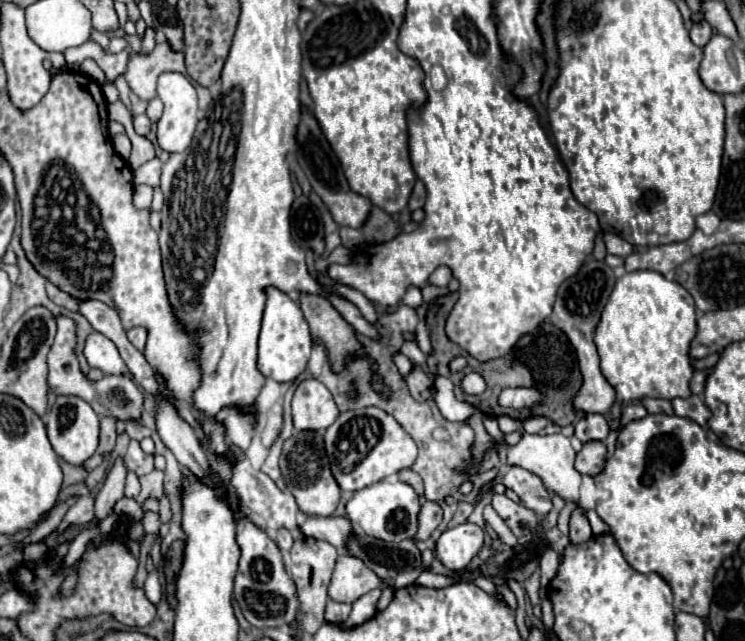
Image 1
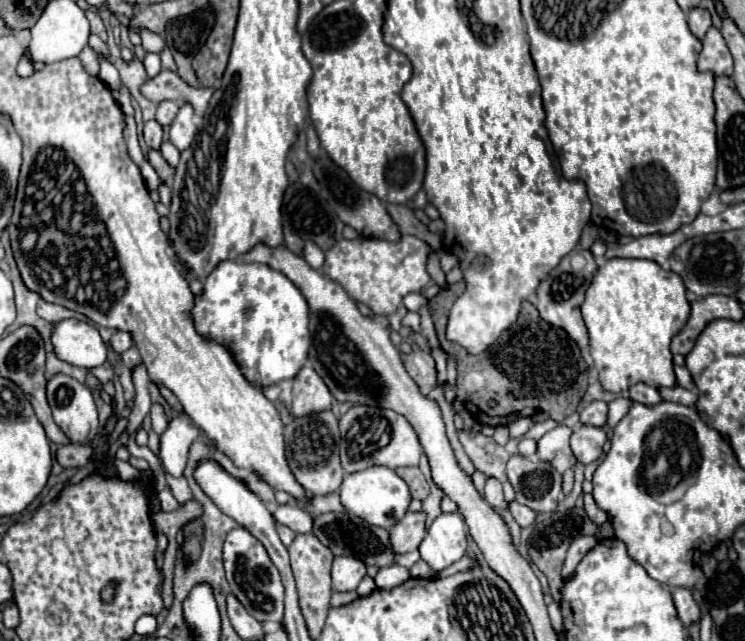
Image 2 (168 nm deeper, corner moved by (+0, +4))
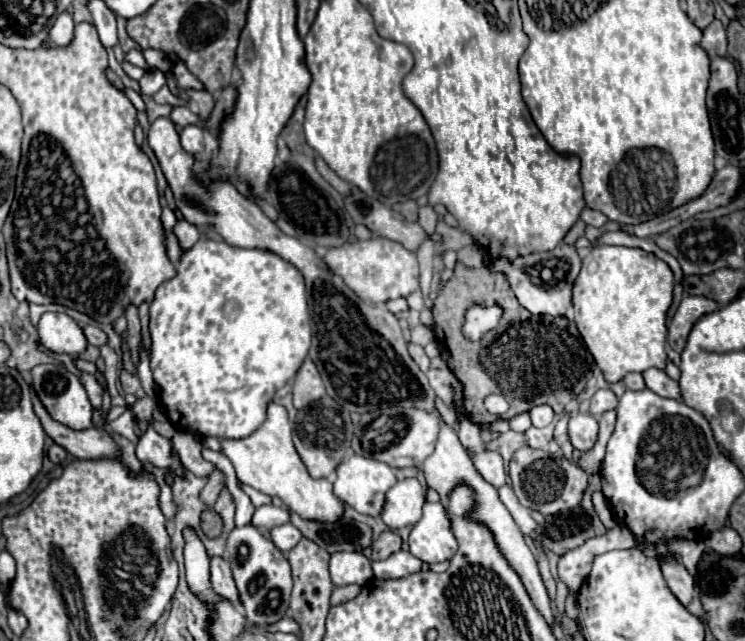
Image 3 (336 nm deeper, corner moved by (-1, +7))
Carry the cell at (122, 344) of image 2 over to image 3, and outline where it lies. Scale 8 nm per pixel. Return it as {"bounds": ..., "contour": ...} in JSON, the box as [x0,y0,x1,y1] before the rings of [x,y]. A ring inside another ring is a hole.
{"bounds":[84,326,108,346],"contour":[[[84,326],[84,334],[86,334],[86,340],[88,340],[88,344],[94,344],[94,346],[104,346],[104,344],[108,344],[108,336],[106,336],[106,332],[104,330],[100,330],[100,328],[94,328],[94,326]]]}

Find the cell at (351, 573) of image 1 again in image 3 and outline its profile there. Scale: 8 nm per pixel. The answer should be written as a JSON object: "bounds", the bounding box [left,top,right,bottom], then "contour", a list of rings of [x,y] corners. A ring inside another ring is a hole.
{"bounds":[330,552,372,586],"contour":[[[334,552],[330,558],[330,576],[334,586],[358,584],[364,586],[372,580],[372,566],[364,554],[358,552]]]}

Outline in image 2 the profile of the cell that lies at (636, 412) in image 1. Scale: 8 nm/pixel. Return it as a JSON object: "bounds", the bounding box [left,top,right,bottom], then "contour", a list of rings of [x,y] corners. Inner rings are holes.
{"bounds":[607,397,631,429],"contour":[[[621,397],[621,399],[615,399],[609,403],[609,419],[607,419],[607,425],[613,429],[629,411],[629,405],[631,405],[631,399],[629,397]]]}

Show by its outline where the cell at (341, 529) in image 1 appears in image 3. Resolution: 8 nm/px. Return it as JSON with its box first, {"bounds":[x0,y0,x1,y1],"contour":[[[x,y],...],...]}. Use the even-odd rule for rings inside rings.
{"bounds":[252,504,290,530],"contour":[[[274,504],[260,506],[252,518],[252,524],[256,528],[264,528],[264,530],[276,528],[286,522],[290,522],[290,512],[284,506],[274,506]]]}

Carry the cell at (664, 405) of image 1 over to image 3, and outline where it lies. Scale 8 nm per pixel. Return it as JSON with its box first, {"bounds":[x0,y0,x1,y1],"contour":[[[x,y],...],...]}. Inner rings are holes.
{"bounds":[624,372,646,390],"contour":[[[630,372],[630,374],[626,374],[626,378],[624,378],[624,384],[626,384],[626,388],[628,388],[628,390],[644,390],[644,388],[646,388],[642,374],[636,374],[636,372]]]}

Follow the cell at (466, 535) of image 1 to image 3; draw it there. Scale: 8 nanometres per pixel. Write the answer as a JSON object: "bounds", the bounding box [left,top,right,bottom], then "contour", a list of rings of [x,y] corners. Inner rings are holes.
{"bounds":[408,502,458,564],"contour":[[[440,502],[424,504],[424,516],[410,532],[408,546],[426,564],[444,562],[456,554],[458,542],[452,532],[452,520]]]}

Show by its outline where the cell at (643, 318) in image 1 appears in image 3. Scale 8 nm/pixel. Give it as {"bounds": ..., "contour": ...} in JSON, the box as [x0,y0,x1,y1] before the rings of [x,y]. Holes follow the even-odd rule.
{"bounds":[574,246,674,384],"contour":[[[594,246],[592,248],[592,254],[586,256],[582,260],[582,270],[578,274],[578,282],[574,284],[574,316],[576,316],[576,326],[578,326],[578,332],[582,334],[582,340],[586,344],[586,348],[590,350],[590,354],[594,356],[596,364],[600,366],[602,374],[604,374],[604,380],[608,384],[616,384],[620,382],[628,372],[644,372],[648,368],[658,368],[658,370],[664,370],[666,368],[666,362],[668,362],[668,356],[666,356],[666,324],[668,324],[668,308],[672,306],[672,290],[674,290],[674,274],[670,270],[670,266],[656,258],[654,254],[648,254],[640,248],[626,248],[626,246]]]}

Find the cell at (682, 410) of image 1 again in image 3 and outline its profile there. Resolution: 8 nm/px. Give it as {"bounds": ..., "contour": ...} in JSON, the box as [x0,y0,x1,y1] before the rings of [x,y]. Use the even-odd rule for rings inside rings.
{"bounds":[642,368,682,398],"contour":[[[650,368],[650,370],[646,370],[642,376],[644,376],[646,386],[648,386],[652,392],[656,392],[658,396],[664,396],[664,398],[682,398],[680,384],[678,384],[676,380],[672,380],[664,370]]]}

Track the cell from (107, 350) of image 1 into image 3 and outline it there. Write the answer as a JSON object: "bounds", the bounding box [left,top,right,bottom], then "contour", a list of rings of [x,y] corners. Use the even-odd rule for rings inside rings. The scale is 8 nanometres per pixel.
{"bounds":[38,312,86,356],"contour":[[[46,312],[38,322],[38,336],[44,348],[56,354],[80,356],[86,352],[86,336],[82,326],[68,314]]]}

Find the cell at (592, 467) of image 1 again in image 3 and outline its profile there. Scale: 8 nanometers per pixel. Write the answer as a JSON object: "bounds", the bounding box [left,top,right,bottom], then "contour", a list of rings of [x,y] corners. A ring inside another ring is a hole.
{"bounds":[568,412,598,452],"contour":[[[576,412],[574,416],[570,416],[568,436],[576,450],[580,450],[580,452],[592,450],[596,438],[598,438],[598,420],[592,414]]]}

